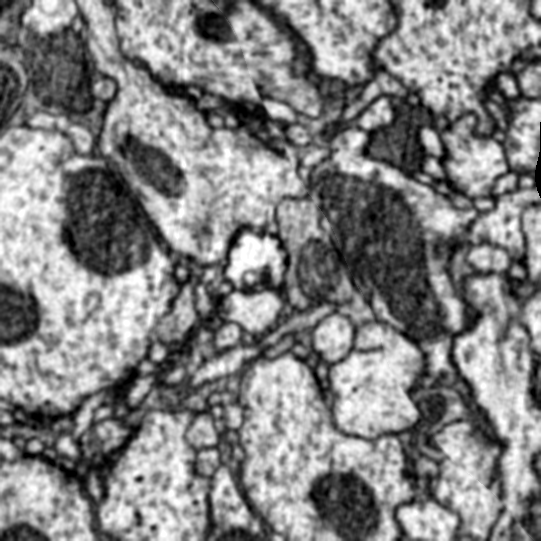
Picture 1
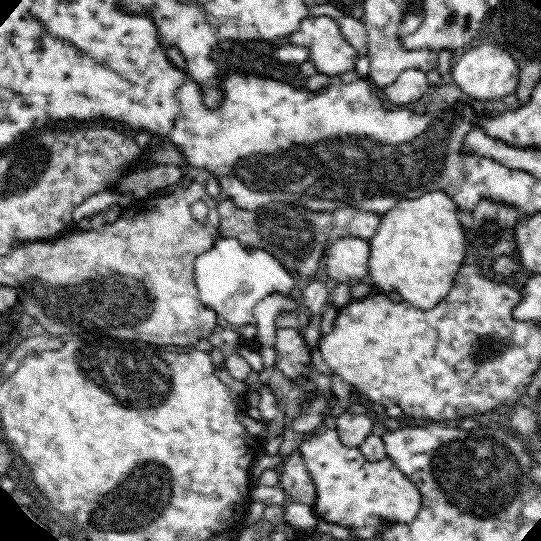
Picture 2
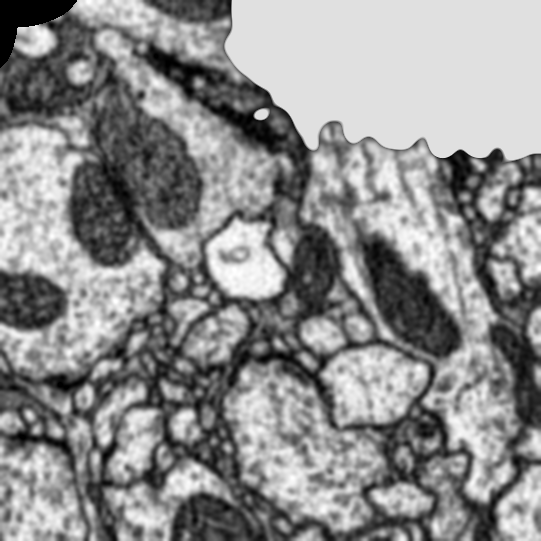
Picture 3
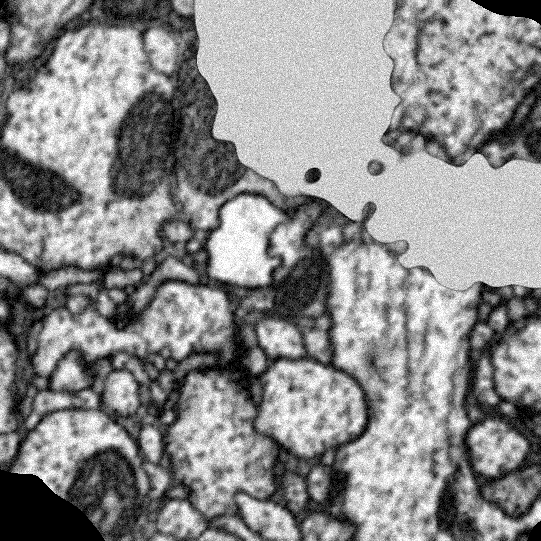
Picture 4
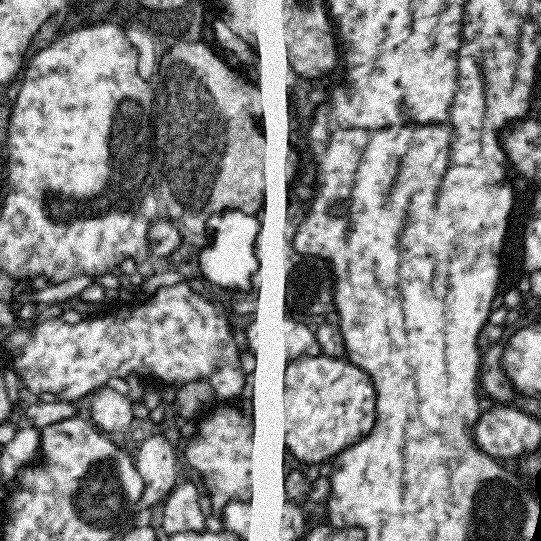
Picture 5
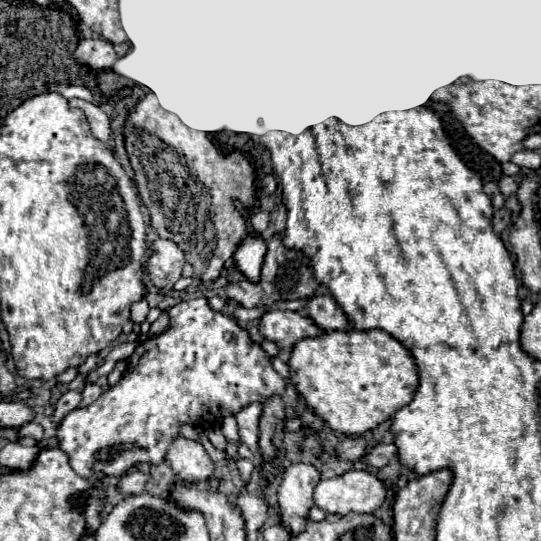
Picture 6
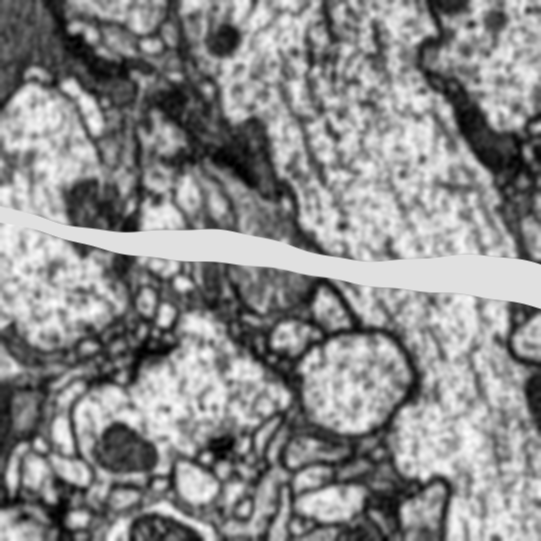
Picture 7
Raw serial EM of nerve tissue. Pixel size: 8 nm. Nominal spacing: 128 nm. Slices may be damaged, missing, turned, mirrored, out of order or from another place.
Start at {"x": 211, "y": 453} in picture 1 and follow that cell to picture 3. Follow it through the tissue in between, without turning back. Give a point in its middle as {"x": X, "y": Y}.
{"x": 164, "y": 456}

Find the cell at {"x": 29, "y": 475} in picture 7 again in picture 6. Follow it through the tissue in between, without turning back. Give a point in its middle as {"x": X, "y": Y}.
{"x": 16, "y": 457}

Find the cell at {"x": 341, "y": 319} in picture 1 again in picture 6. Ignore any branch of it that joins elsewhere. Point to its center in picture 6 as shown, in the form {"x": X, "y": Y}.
{"x": 283, "y": 327}

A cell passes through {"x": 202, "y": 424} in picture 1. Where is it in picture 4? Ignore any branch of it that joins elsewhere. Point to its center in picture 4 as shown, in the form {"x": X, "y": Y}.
{"x": 121, "y": 396}

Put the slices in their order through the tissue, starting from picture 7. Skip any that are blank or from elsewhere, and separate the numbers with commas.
7, 6, 5, 4, 3, 2, 1

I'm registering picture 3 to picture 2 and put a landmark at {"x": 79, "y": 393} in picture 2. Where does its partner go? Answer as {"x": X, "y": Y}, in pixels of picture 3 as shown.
{"x": 57, "y": 187}

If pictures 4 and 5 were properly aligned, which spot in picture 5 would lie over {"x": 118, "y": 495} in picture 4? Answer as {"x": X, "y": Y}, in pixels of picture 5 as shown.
{"x": 117, "y": 500}

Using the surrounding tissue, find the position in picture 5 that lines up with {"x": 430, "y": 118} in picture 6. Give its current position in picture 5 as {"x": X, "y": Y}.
{"x": 506, "y": 198}

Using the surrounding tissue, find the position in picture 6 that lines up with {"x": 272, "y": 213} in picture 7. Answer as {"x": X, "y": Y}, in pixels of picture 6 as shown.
{"x": 267, "y": 238}

